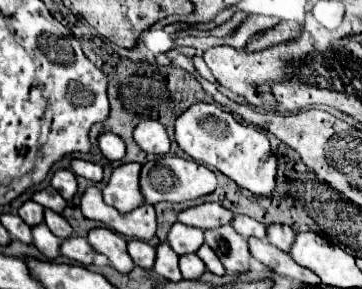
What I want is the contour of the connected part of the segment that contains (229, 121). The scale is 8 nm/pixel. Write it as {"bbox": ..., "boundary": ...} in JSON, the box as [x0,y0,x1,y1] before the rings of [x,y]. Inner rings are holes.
{"bbox":[175,104,277,198],"boundary":[[[193,104],[175,122],[175,140],[195,162],[207,164],[223,172],[237,186],[253,192],[255,196],[271,198],[277,180],[277,156],[271,150],[267,136],[255,126],[239,124],[231,112],[215,104]]]}

